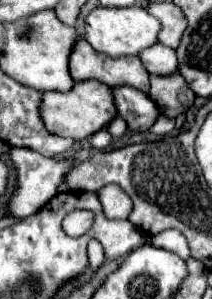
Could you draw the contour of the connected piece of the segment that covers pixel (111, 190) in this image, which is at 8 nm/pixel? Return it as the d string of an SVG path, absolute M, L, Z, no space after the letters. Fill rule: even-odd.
M109 184L99 190L98 197L108 219L128 219L133 204L120 186Z

